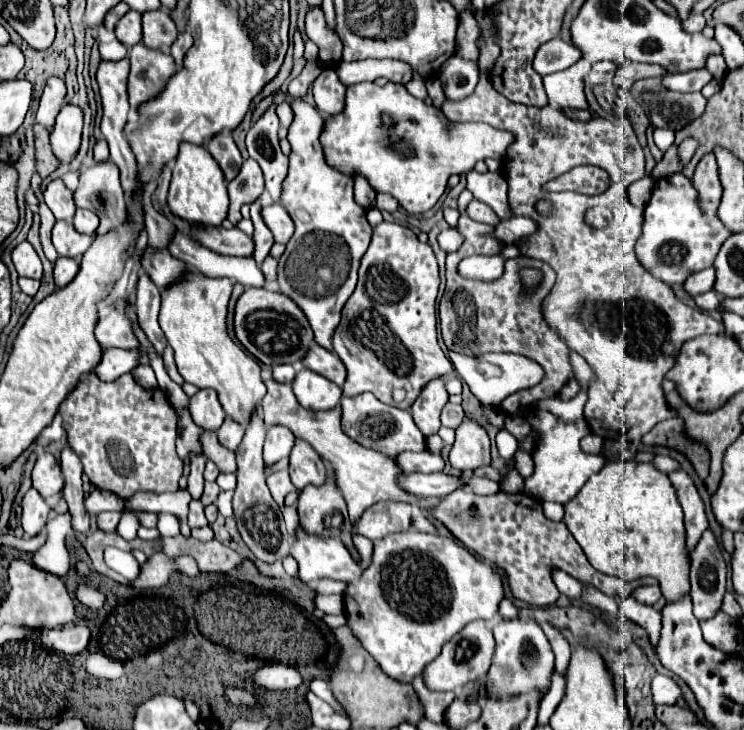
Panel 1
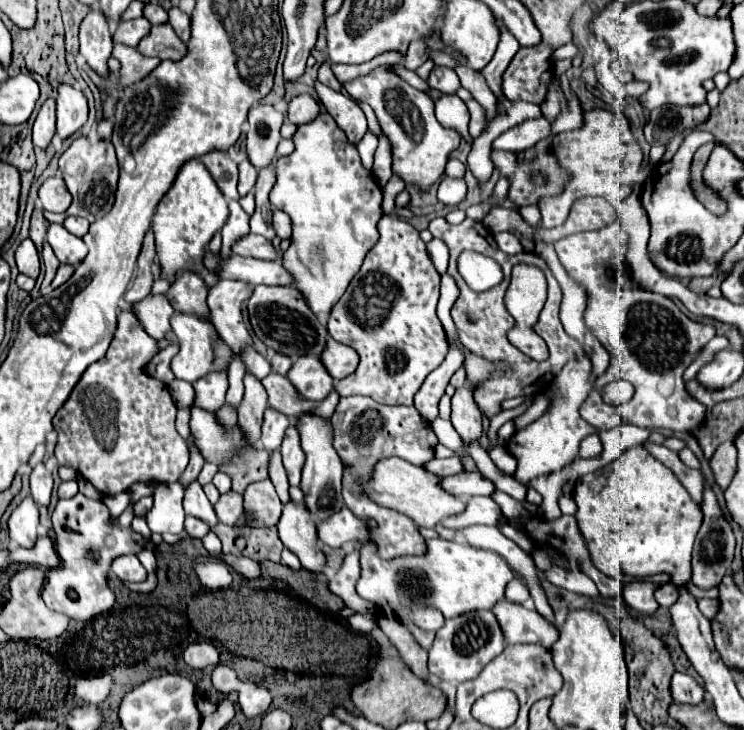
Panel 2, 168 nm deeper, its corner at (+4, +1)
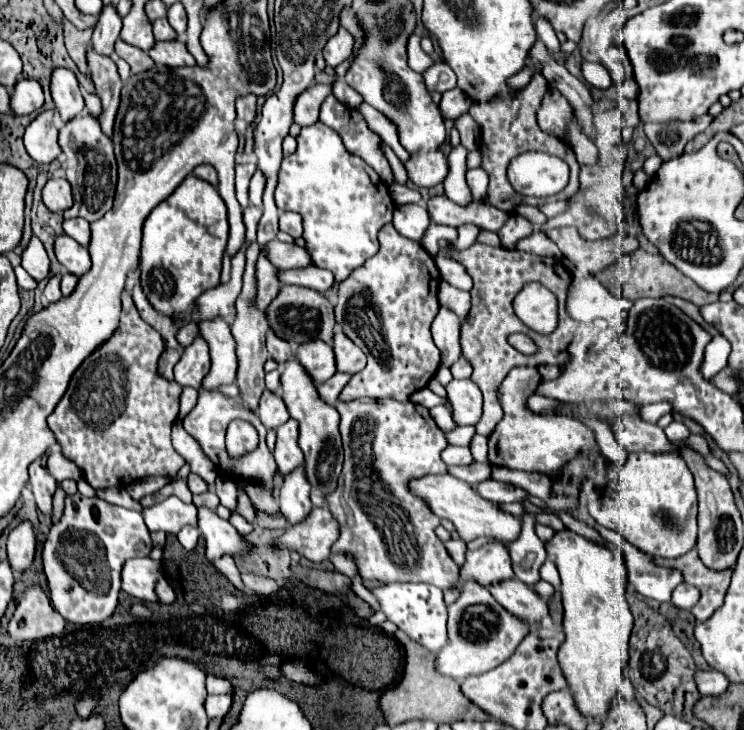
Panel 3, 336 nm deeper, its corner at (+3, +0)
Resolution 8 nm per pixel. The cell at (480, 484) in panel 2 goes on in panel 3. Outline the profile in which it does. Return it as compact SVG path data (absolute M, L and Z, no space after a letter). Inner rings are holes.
M488 478L480 484L474 486L476 492L482 496L482 498L488 498L492 502L520 502L524 500L526 492L514 484L506 484L506 482L498 482L494 478Z

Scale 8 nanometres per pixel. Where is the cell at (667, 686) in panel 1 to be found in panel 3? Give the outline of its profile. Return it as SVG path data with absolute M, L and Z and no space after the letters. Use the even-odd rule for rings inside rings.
M698 670L696 672L696 686L698 686L700 696L714 696L714 694L720 694L726 690L728 680L720 672Z

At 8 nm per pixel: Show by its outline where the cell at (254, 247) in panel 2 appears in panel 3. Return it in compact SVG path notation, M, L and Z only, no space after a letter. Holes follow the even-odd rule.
M272 240L264 246L260 246L260 252L264 252L268 256L268 260L280 270L308 266L308 252L304 252L304 248L300 248L296 244Z

